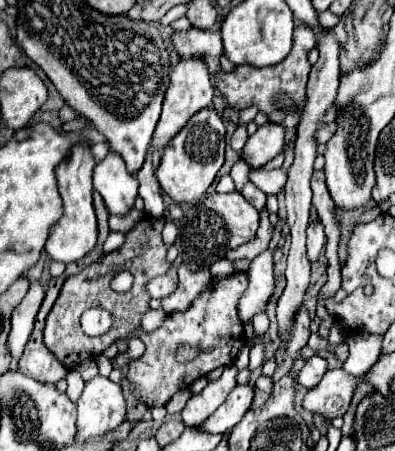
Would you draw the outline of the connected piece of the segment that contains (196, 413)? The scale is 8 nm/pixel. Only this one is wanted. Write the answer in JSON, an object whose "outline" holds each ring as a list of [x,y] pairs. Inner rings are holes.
{"outline":[[[234,365],[226,367],[222,377],[216,381],[208,381],[208,385],[204,387],[202,393],[192,395],[186,403],[186,407],[182,409],[182,421],[186,427],[196,427],[202,421],[206,421],[206,417],[210,417],[228,397],[228,393],[236,387],[236,373],[238,369]]]}

